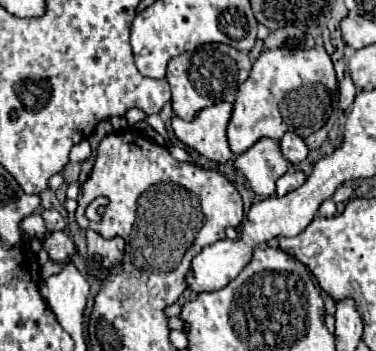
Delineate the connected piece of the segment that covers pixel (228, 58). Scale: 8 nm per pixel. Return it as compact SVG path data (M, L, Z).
M207 43L193 51L185 51L173 57L167 65L167 81L173 93L171 103L175 115L181 119L189 119L199 109L215 105L219 101L235 103L237 89L249 77L249 71L251 71L251 61L247 53L241 53L231 45L223 43Z

